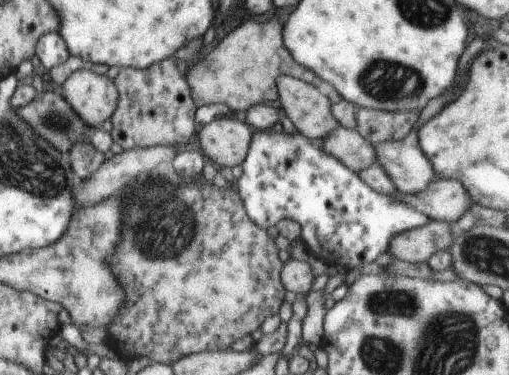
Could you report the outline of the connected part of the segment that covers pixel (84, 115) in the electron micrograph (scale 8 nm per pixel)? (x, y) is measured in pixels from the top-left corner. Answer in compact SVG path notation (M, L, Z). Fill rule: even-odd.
M81 68L62 84L61 96L89 128L101 127L118 106L119 92L106 75Z

